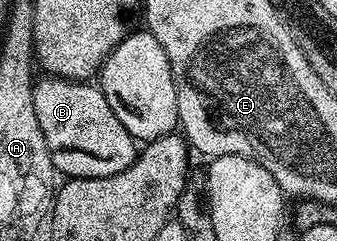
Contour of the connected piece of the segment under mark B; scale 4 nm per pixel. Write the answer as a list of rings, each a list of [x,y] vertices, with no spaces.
[[[43,74],[34,84],[32,105],[36,105],[36,121],[40,121],[40,133],[44,133],[54,170],[61,174],[63,171],[63,176],[72,179],[112,177],[128,169],[138,156],[134,136],[120,125],[120,117],[112,113],[112,105],[108,105],[101,86],[93,82]]]

